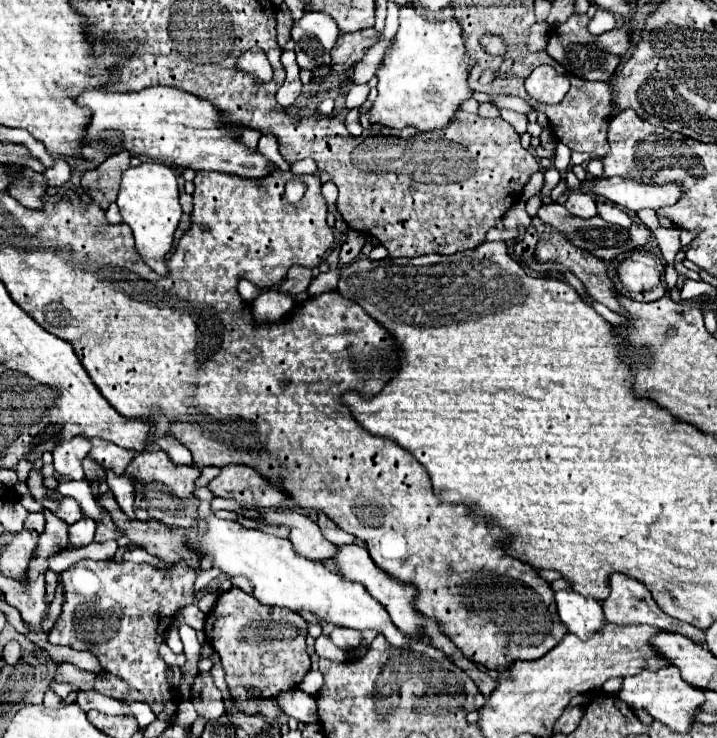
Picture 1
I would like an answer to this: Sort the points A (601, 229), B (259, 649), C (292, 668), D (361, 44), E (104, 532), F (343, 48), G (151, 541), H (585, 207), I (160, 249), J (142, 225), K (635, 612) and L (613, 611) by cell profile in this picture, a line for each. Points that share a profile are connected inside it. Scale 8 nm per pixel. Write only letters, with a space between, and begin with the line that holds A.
A
B C
D F
E
G
H
I J
K L

